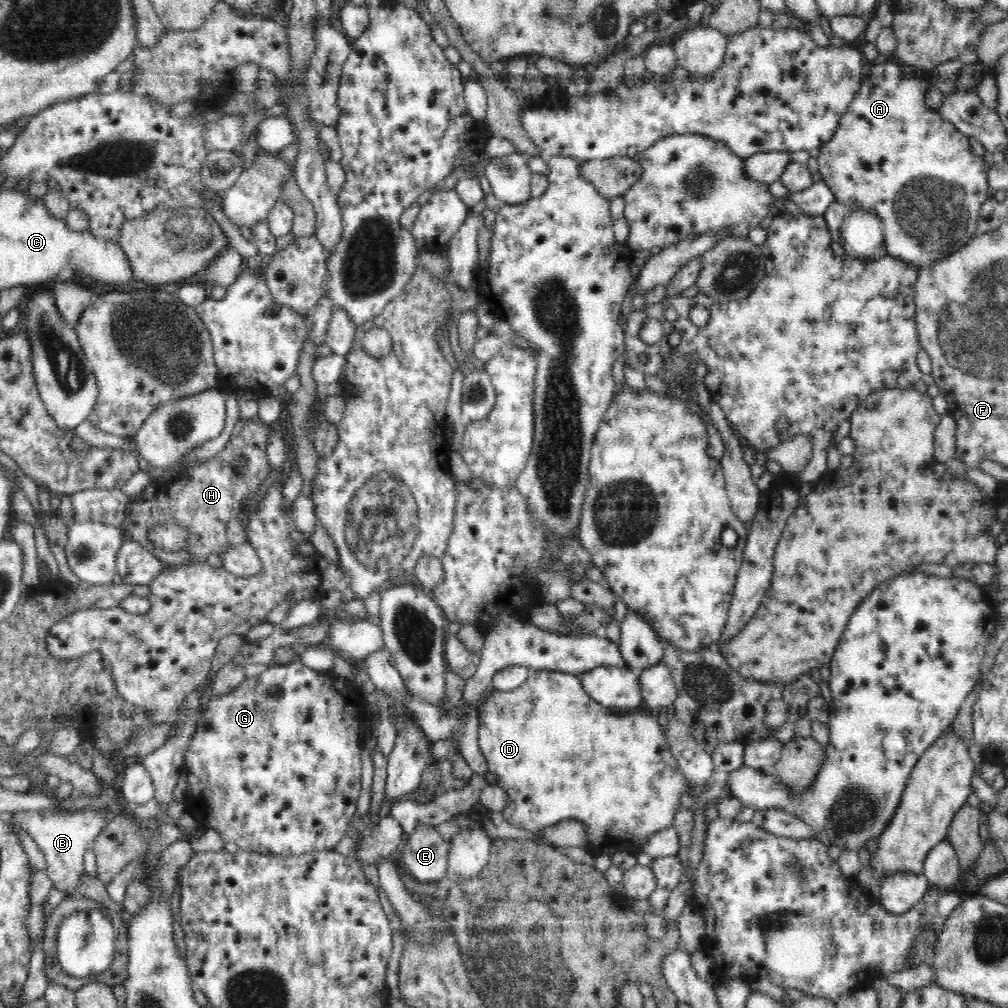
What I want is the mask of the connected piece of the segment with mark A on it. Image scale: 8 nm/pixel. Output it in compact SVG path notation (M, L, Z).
M893 58L872 64L860 90L842 114L838 130L819 148L817 156L822 182L832 190L835 199L853 213L876 215L886 231L887 254L917 267L964 249L978 234L980 210L992 195L988 185L988 167L982 156L970 151L969 137L926 107L924 98L931 84L932 81L922 77L911 66Z

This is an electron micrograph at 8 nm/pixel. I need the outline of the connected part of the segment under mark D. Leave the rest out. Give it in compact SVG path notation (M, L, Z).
M548 670L530 671L523 686L511 692L494 691L485 703L480 703L477 706L477 709L480 721L477 737L479 749L486 759L488 771L496 776L497 784L500 784L508 795L507 805L502 811L502 816L506 819L506 822L516 826L516 828L539 832L546 827L558 825L562 820L575 818L587 828L587 842L584 847L588 848L588 852L592 856L598 857L606 854L606 856L612 857L619 852L629 852L636 856L641 852L642 844L650 836L654 836L656 832L672 829L674 816L682 806L682 794L691 794L693 789L687 782L687 778L684 777L684 773L680 771L677 760L669 749L669 742L664 736L665 731L658 724L655 716L648 712L640 714L640 716L612 716L605 706L592 701L592 698L588 697L588 693L582 688L578 675L548 672Z

